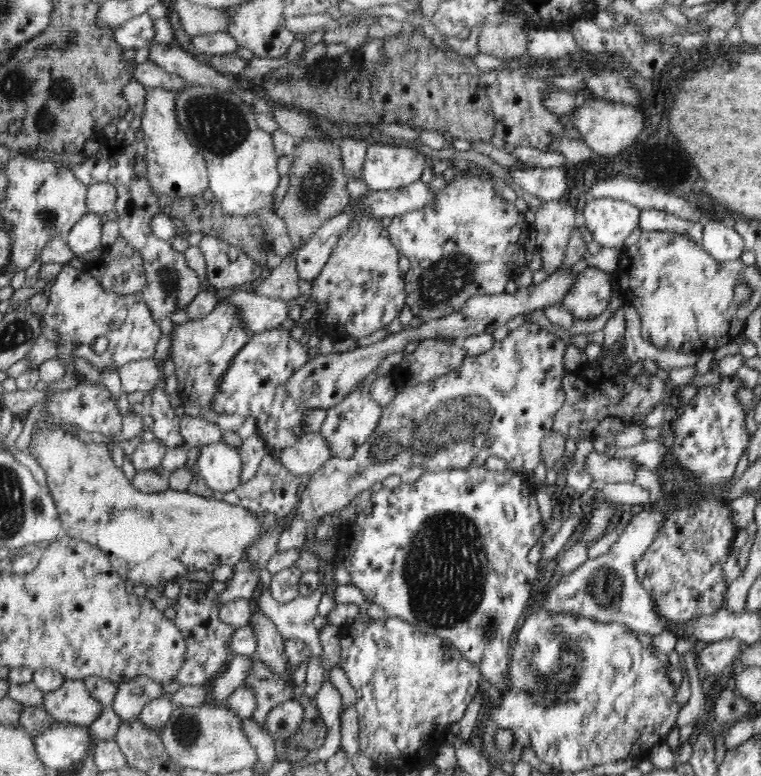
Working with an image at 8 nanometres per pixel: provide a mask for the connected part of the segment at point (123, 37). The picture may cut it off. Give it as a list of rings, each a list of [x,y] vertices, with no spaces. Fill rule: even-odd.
[[[144,13],[127,20],[114,29],[114,41],[124,47],[124,50],[150,47],[150,42],[155,40],[154,21],[148,13]]]

